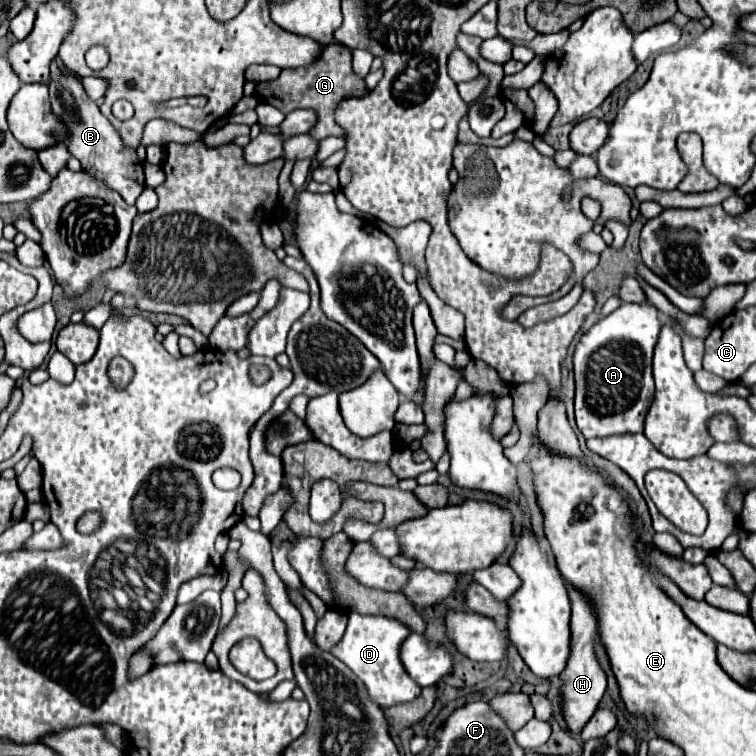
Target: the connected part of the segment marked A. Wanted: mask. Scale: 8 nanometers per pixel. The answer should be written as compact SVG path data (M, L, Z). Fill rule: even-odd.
M621 304L579 338L573 352L575 420L585 438L643 432L645 412L653 400L653 348L661 330L659 310L651 304Z

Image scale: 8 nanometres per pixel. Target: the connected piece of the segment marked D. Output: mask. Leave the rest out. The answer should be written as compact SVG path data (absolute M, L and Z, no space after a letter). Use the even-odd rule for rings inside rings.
M349 614L349 624L343 638L333 646L331 654L345 662L367 686L369 696L381 708L411 702L419 697L422 688L413 682L399 662L399 646L409 636L409 628L395 618L387 616L361 616Z

